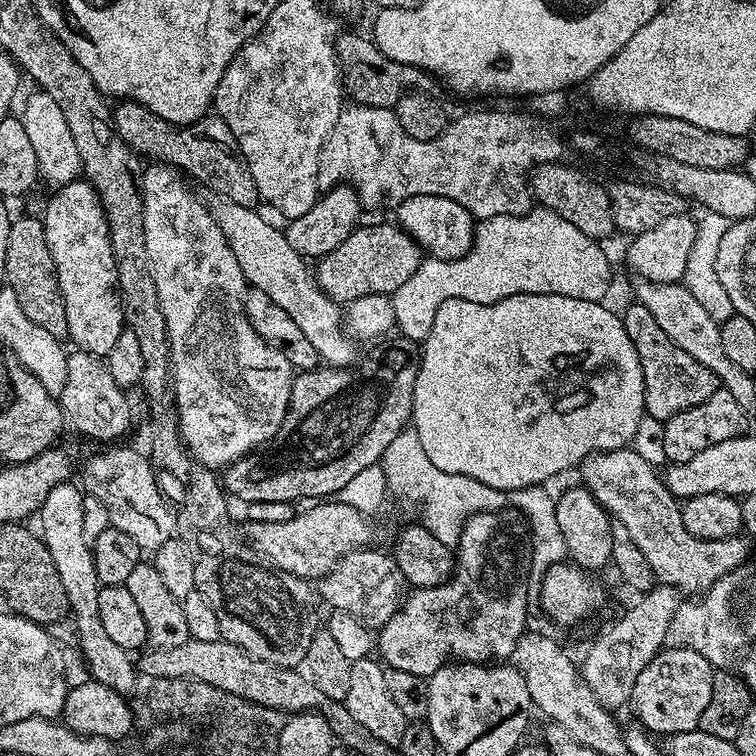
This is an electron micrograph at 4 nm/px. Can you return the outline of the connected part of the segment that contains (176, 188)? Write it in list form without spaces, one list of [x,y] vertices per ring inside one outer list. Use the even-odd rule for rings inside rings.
[[[152,162],[144,169],[144,178],[140,182],[144,213],[142,222],[146,222],[146,254],[150,254],[150,274],[154,274],[154,287],[158,290],[158,302],[162,302],[162,314],[166,318],[166,334],[170,342],[170,358],[172,359],[172,395],[176,402],[176,422],[180,426],[180,436],[188,448],[188,453],[207,468],[223,470],[229,464],[240,460],[249,452],[255,452],[275,438],[282,422],[288,413],[292,397],[294,369],[284,352],[267,344],[250,326],[250,318],[246,318],[244,309],[244,293],[246,281],[242,274],[242,266],[238,266],[238,258],[234,258],[234,250],[230,250],[230,242],[226,242],[226,234],[222,234],[220,223],[212,217],[209,205],[204,204],[188,189],[189,181],[185,179],[179,168],[171,164]]]

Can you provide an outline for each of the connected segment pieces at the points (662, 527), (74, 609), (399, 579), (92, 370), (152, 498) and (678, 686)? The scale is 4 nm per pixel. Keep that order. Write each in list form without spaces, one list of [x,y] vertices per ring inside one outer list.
[[[635,448],[590,454],[578,465],[579,472],[584,479],[581,480],[583,487],[588,488],[598,503],[608,509],[613,521],[626,526],[630,538],[638,542],[638,550],[642,550],[646,562],[650,562],[650,570],[654,570],[657,585],[665,584],[681,594],[703,594],[718,578],[730,574],[730,570],[749,559],[749,541],[743,535],[725,540],[694,538],[694,534],[682,526],[678,497],[665,486],[654,465],[646,462]]]
[[[71,481],[60,483],[50,490],[49,497],[43,502],[38,513],[40,537],[50,550],[50,556],[66,591],[69,613],[74,618],[74,628],[78,636],[78,646],[84,658],[87,675],[102,685],[110,686],[112,690],[123,696],[130,696],[136,688],[140,676],[135,661],[130,660],[129,651],[124,649],[107,636],[103,629],[102,618],[98,615],[98,594],[101,582],[94,567],[91,545],[84,540],[84,506],[83,491]]]
[[[369,546],[359,552],[351,552],[340,559],[333,572],[327,572],[318,581],[318,596],[329,604],[329,609],[354,614],[368,628],[379,630],[394,614],[400,611],[405,599],[406,581],[402,570],[398,570],[395,559],[384,552],[375,552]]]
[[[72,350],[67,353],[66,384],[58,397],[60,409],[63,410],[67,423],[72,424],[84,436],[92,440],[116,442],[119,436],[128,432],[132,424],[132,408],[128,405],[125,389],[110,378],[107,363],[101,357],[91,356],[89,352]]]
[[[108,446],[105,452],[92,456],[88,465],[84,468],[84,484],[82,488],[87,495],[93,496],[102,502],[109,514],[111,527],[122,530],[122,534],[130,534],[134,542],[138,542],[141,550],[155,550],[164,542],[174,536],[176,530],[176,514],[171,504],[164,498],[161,492],[156,475],[152,472],[152,465],[149,457],[132,448],[116,448],[120,446]]]
[[[664,648],[650,661],[646,670],[638,674],[638,682],[634,682],[630,708],[641,720],[637,721],[660,738],[697,731],[702,710],[706,710],[710,702],[713,671],[712,664],[694,650]]]

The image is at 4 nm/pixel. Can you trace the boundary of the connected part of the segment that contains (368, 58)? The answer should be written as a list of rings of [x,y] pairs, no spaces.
[[[367,35],[346,36],[337,39],[335,46],[337,59],[340,61],[344,91],[349,101],[375,108],[395,109],[396,103],[405,94],[425,87],[426,74],[420,68],[386,58],[386,54],[378,50],[376,41]]]

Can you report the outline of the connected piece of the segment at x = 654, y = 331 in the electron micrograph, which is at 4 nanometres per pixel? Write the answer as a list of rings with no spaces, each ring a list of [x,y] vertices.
[[[632,302],[625,312],[622,312],[622,319],[626,326],[626,334],[630,334],[630,342],[634,342],[634,350],[638,350],[638,362],[642,362],[642,382],[644,383],[644,410],[647,415],[666,421],[674,418],[682,410],[690,410],[710,394],[714,394],[721,388],[720,379],[710,371],[702,362],[690,358],[682,346],[674,346],[670,338],[654,322],[650,310],[639,302]]]

